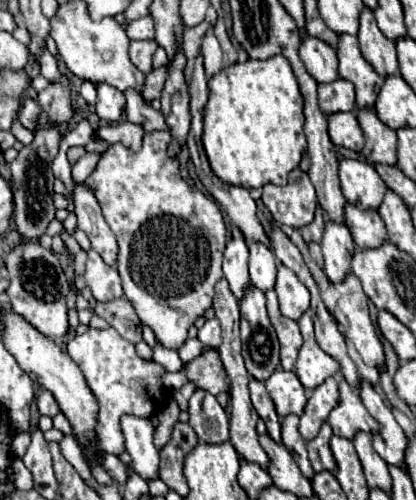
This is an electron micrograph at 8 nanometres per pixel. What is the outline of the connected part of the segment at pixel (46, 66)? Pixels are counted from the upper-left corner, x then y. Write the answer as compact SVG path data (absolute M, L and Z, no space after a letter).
M44 47L44 51L40 51L38 63L40 63L40 73L42 73L46 79L50 79L50 81L58 81L60 71L58 71L56 59L54 59L54 55L52 55L46 47Z

